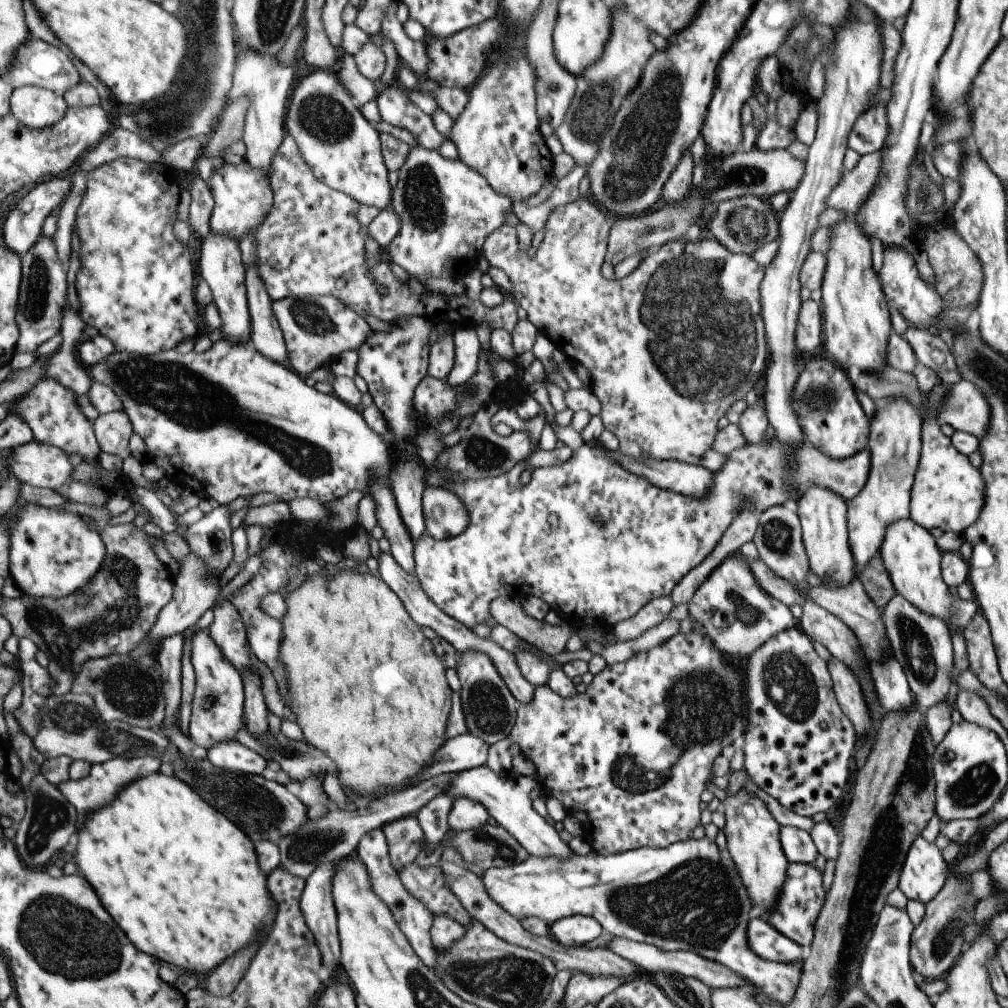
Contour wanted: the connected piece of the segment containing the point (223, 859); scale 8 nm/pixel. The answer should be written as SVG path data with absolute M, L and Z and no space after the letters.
M155 773L145 778L140 778L126 786L118 794L118 797L107 807L102 807L97 812L90 815L85 828L78 828L78 843L74 854L77 860L77 866L80 874L85 874L85 878L101 892L101 902L105 908L109 908L109 914L121 924L129 940L136 944L138 949L149 953L152 957L157 956L159 960L165 960L173 964L171 968L176 971L191 971L192 973L201 974L201 972L213 972L223 962L243 951L253 942L265 942L273 926L276 924L276 918L279 914L279 904L273 899L273 894L267 884L267 875L261 868L258 852L252 838L232 820L229 820L225 813L215 808L207 802L198 792L195 792L186 782L179 778Z

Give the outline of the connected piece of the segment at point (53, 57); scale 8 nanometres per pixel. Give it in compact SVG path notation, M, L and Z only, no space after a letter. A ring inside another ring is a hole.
M32 38L29 42L22 44L16 52L5 78L13 84L14 88L25 85L35 85L43 87L59 96L64 96L68 90L72 90L83 79L79 76L79 70L75 68L75 64L71 62L71 52L65 47L55 47L45 40Z

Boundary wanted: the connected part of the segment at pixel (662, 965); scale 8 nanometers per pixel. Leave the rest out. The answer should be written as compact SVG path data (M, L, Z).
M613 937L607 949L611 949L617 956L632 962L649 977L657 971L671 971L673 973L682 974L683 976L696 978L710 989L717 987L741 987L748 989L748 986L750 986L745 979L733 973L731 969L728 969L718 962L709 960L708 958L703 958L696 952L691 952L690 950L663 952L656 949L653 945L636 943L635 941L630 941L621 937Z

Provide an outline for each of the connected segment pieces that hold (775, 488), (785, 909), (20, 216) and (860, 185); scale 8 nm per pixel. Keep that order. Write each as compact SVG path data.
M764 437L759 442L749 444L747 442L741 445L741 448L736 448L727 454L721 468L711 472L711 482L708 491L696 499L695 497L686 497L673 491L661 490L656 486L649 484L644 478L635 476L613 461L607 454L607 450L601 448L601 444L596 442L595 445L584 443L579 447L575 454L571 455L565 462L550 467L537 467L530 470L530 480L526 486L521 484L521 474L528 468L527 461L522 460L512 468L507 474L500 477L489 477L479 480L458 481L453 483L443 479L438 474L436 466L437 459L432 462L428 473L430 474L429 481L436 480L436 486L443 485L456 495L459 495L467 505L470 512L470 523L467 530L456 536L453 539L443 539L438 541L430 537L421 538L416 542L414 559L416 562L416 574L422 582L422 587L425 592L431 597L431 600L441 607L450 617L456 618L459 622L465 624L466 627L474 629L478 624L491 620L492 602L499 598L506 589L531 588L533 584L533 594L537 598L543 599L551 610L554 610L559 615L559 618L568 623L574 630L582 629L584 625L592 625L598 628L611 628L622 620L631 618L647 601L657 597L669 596L673 587L689 572L694 569L700 562L705 560L705 557L713 550L713 547L719 542L721 535L725 529L731 524L732 518L739 512L739 509L748 503L757 510L764 511L769 507L777 505L788 505L794 503L804 494L808 488L821 487L825 490L830 490L833 494L840 496L844 501L852 499L862 488L867 480L870 465L870 454L867 448L848 456L846 459L832 459L819 452L809 441L803 440L800 445L784 445L777 439L767 441Z
M788 863L782 892L778 896L777 904L769 911L765 911L764 920L789 940L800 946L810 946L814 920L822 907L824 895L822 872L817 867L810 864Z
M53 177L47 182L39 183L34 189L31 189L12 210L7 224L5 224L5 243L12 251L23 257L36 246L37 241L42 236L44 222L55 210L59 209L68 194L72 190L72 182L67 178Z
M879 151L860 155L857 164L850 171L843 172L840 181L827 195L825 210L857 214L860 204L864 202L878 179L881 161Z

